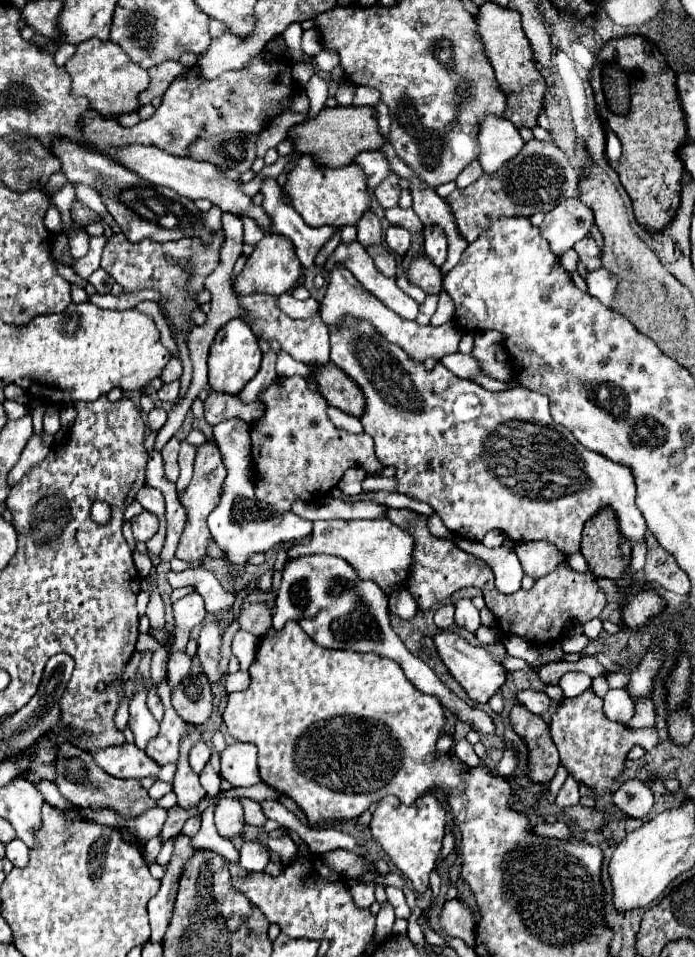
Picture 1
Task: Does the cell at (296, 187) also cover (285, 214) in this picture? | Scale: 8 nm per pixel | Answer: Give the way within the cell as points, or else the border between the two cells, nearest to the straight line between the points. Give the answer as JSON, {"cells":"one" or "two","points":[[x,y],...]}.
{"cells":"two","points":[[283,187],[283,191],[289,196],[291,205],[293,205],[295,211],[301,215],[307,225],[316,228],[332,225],[338,228]]}

